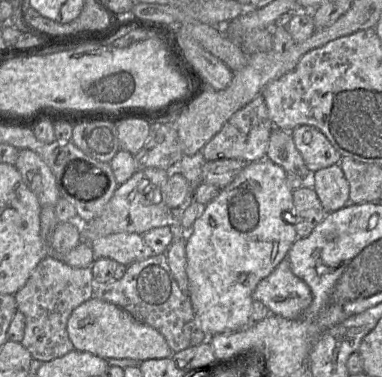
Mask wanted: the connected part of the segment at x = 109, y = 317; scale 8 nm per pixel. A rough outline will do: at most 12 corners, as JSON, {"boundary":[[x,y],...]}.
{"boundary":[[92,297],[75,308],[75,348],[103,359],[172,357],[155,328]]}

